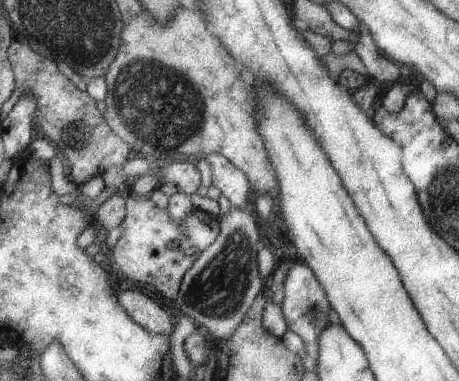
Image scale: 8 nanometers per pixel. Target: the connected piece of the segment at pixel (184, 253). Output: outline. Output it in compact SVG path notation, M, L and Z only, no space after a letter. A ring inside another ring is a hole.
M131 195L126 203L127 215L122 221L122 235L112 249L114 265L118 265L120 271L127 277L140 283L140 285L152 285L156 291L171 300L177 300L183 285L186 272L196 263L201 253L210 247L220 235L221 218L207 211L195 209L181 222L176 221L167 208L160 208L149 197ZM176 241L177 248L172 249L170 243Z

